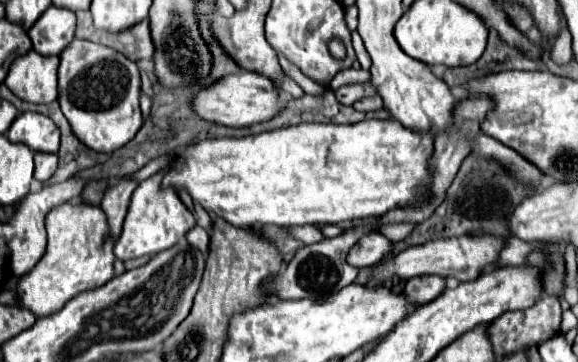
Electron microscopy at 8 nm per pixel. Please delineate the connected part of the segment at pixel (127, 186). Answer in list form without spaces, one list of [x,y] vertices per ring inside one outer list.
[[[121,180],[117,186],[113,186],[111,190],[105,192],[105,198],[101,202],[103,212],[107,214],[107,224],[109,224],[109,238],[117,240],[117,236],[121,234],[121,226],[127,214],[127,206],[131,200],[133,190],[137,188],[137,182],[129,182],[129,180]]]

